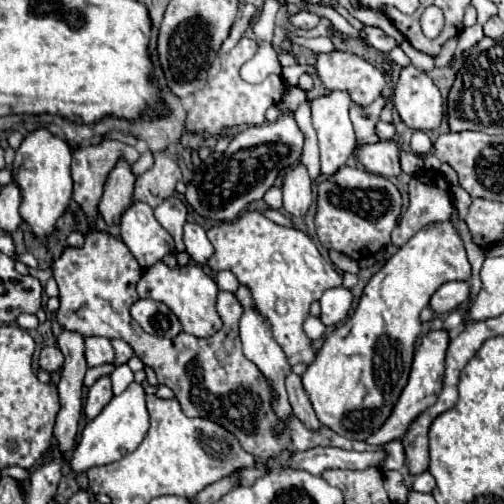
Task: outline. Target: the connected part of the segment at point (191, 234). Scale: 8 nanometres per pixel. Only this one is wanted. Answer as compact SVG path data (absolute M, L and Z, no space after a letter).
M196 222L184 224L184 244L186 244L186 252L190 254L190 258L200 266L206 266L206 262L214 254L214 246L210 244L206 230Z

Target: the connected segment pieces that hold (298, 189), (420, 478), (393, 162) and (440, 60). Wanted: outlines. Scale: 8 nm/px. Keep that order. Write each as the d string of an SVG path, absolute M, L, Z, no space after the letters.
M302 164L286 170L282 180L284 210L292 216L304 216L312 204L312 180Z
M426 470L426 472L422 472L422 474L418 474L416 476L416 480L414 480L414 490L418 490L418 492L432 492L434 490L434 476Z
M380 140L376 144L360 144L356 148L356 158L368 172L384 178L394 178L400 174L398 152L400 148L396 142Z
M450 38L450 40L442 46L440 54L434 56L434 64L436 64L438 68L446 66L446 64L452 60L452 56L454 56L454 52L456 52L456 44L458 44L458 38Z

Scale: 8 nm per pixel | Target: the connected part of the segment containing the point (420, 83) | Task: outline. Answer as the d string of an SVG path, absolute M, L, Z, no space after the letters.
M414 66L402 68L392 102L404 124L412 130L434 130L442 122L444 100L440 90L426 72Z

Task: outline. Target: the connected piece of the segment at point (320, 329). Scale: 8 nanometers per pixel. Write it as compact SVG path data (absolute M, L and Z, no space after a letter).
M308 316L308 318L304 320L304 332L306 332L306 336L308 336L310 340L318 340L318 338L322 338L322 336L326 334L326 326L320 322L320 318Z

